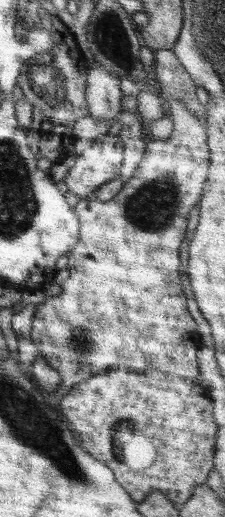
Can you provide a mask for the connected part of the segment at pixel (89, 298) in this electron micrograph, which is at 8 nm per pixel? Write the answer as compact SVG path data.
M173 100L168 108L173 121L172 134L165 140L152 139L146 145L136 172L123 184L119 194L108 202L82 197L73 209L79 220L79 240L67 254L70 277L62 283L59 295L46 298L35 308L31 338L41 357L61 376L60 386L53 394L59 400L80 382L120 364L134 370L160 368L180 376L198 374L196 352L200 340L196 322L186 308L178 262L188 214L200 204L208 176L207 132L203 120L178 100Z

